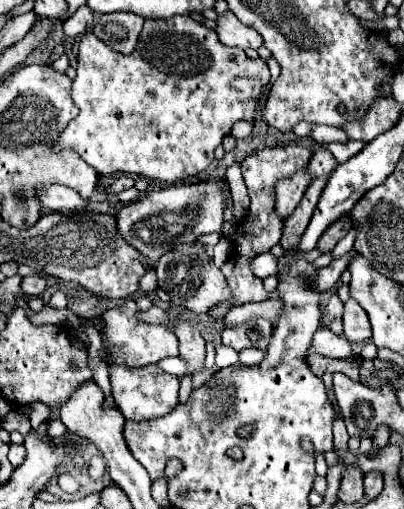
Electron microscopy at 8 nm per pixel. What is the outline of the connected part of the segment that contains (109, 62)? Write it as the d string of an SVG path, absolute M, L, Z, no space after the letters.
M191 16L145 20L137 48L129 56L113 52L105 42L87 32L79 42L79 66L73 80L73 100L79 116L65 126L53 150L75 150L101 176L119 172L173 184L203 172L215 160L215 148L231 134L235 122L255 120L263 88L269 80L269 68L263 58L253 60L241 48L221 44L215 30L195 22Z

